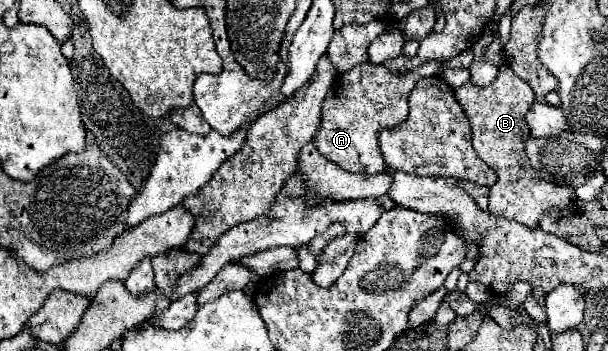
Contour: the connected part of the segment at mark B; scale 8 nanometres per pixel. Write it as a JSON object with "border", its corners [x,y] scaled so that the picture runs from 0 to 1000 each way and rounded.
{"border":[[[832,182],[822,188],[822,205],[816,228],[809,228],[809,239],[783,251],[783,239],[770,228],[770,239],[760,239],[747,256],[747,274],[776,353],[776,399],[783,439],[799,467],[806,467],[806,479],[819,501],[819,519],[806,536],[806,604],[859,632],[865,644],[882,644],[885,621],[891,621],[911,587],[931,593],[941,570],[947,570],[944,536],[934,536],[931,524],[914,524],[911,513],[895,513],[872,473],[872,456],[862,433],[862,410],[872,393],[865,319],[878,291],[878,262]]]}

